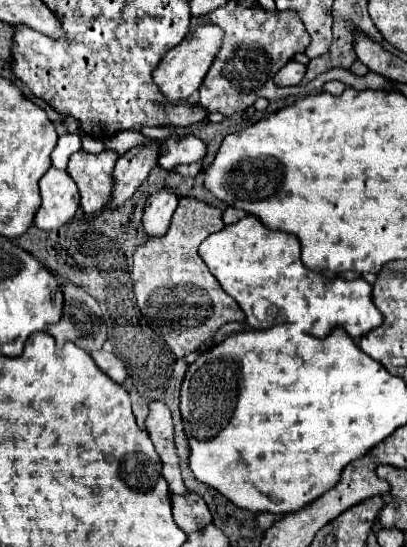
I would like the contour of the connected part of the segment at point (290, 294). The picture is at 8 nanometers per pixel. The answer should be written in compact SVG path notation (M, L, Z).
M247 215L219 233L209 235L199 245L199 257L221 283L223 291L245 311L247 323L253 329L261 329L261 323L251 311L257 297L269 299L279 309L277 323L299 323L315 337L327 335L329 329L341 325L353 339L359 339L381 325L383 315L371 301L371 285L367 281L328 279L313 269L307 269L301 261L299 239L291 233L267 229L255 215Z

